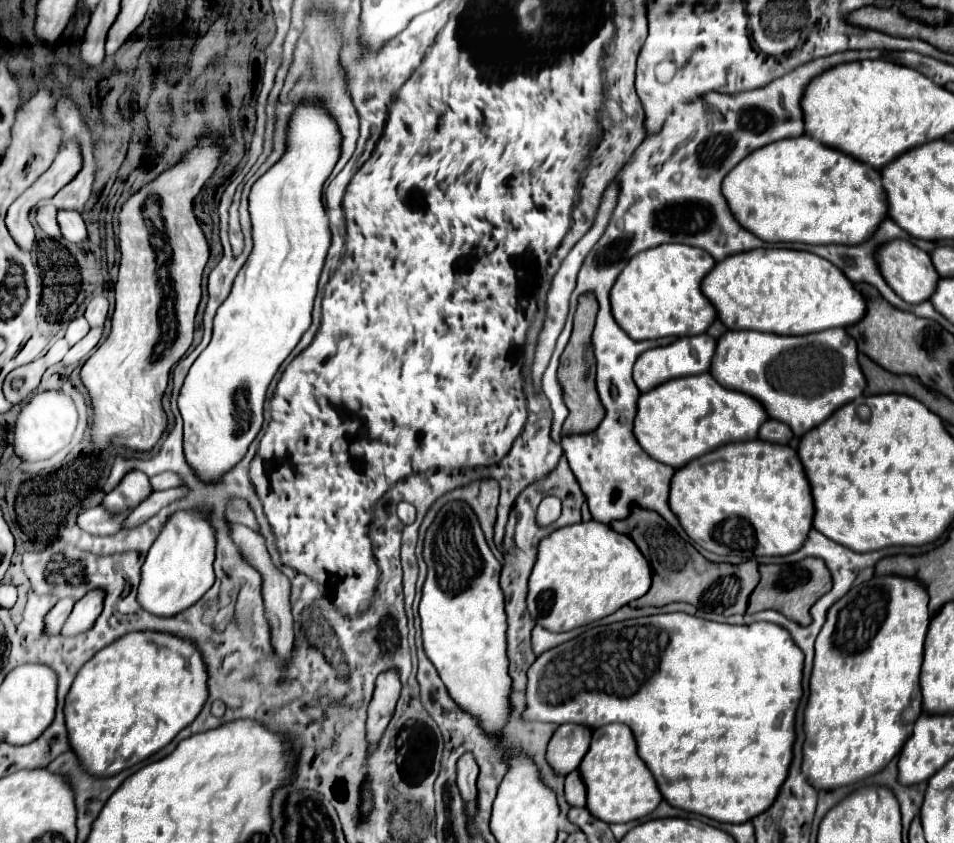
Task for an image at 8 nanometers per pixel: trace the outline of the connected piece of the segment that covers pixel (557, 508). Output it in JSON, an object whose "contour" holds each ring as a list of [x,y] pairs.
{"contour":[[[545,497],[545,501],[541,501],[537,509],[537,525],[547,527],[555,523],[559,515],[561,515],[561,501],[557,497]]]}

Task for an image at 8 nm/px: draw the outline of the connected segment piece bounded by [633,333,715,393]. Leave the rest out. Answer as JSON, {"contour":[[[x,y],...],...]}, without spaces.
{"contour":[[[707,333],[695,335],[695,337],[681,337],[667,347],[655,347],[655,349],[641,353],[633,365],[633,381],[635,381],[637,389],[641,393],[645,393],[645,391],[669,381],[669,379],[675,379],[675,377],[707,373],[711,359],[713,359],[713,353],[715,353],[715,339],[709,337]]]}

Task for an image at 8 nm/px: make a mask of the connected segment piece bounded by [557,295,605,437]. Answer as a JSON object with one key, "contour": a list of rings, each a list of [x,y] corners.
{"contour":[[[593,295],[581,297],[577,311],[575,311],[575,319],[573,319],[571,339],[559,359],[557,379],[559,379],[561,391],[563,391],[563,401],[569,409],[569,417],[563,423],[561,437],[593,433],[605,415],[605,409],[603,409],[603,405],[597,397],[597,389],[595,389],[595,361],[593,361],[593,349],[591,349],[591,333],[593,333],[593,325],[595,325],[595,315],[597,315],[595,297]]]}

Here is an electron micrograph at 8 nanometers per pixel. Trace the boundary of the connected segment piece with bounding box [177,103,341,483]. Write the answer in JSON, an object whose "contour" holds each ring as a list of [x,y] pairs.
{"contour":[[[309,103],[299,105],[289,123],[287,153],[275,163],[251,189],[249,213],[253,225],[253,253],[235,277],[233,289],[223,305],[217,309],[213,339],[205,351],[191,365],[189,375],[179,393],[179,411],[183,415],[183,455],[187,465],[201,481],[219,481],[229,473],[247,453],[249,445],[263,427],[263,405],[267,387],[289,357],[301,335],[311,325],[313,301],[317,295],[317,281],[323,269],[327,249],[331,245],[331,231],[325,207],[321,203],[321,189],[331,169],[337,163],[341,137],[337,123],[325,109]]]}

